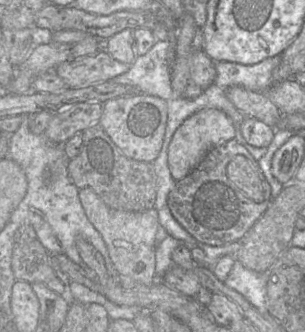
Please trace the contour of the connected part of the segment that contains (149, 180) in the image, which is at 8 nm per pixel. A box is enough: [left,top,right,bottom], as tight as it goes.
[67,125,157,212]

